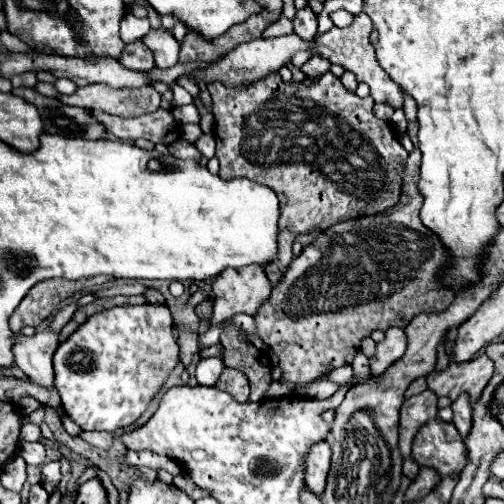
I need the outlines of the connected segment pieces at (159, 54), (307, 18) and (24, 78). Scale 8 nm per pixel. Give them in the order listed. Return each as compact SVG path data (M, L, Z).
M152 29L144 39L142 39L150 51L154 53L154 61L156 67L160 69L168 69L174 67L178 63L178 53L180 53L180 43L172 37L172 33L168 33L166 29Z
M306 7L306 9L300 9L296 13L296 19L292 21L294 23L294 33L304 39L304 41L312 41L314 39L314 33L316 33L316 27L318 27L318 21L316 21L316 13Z
M22 73L22 75L16 75L10 79L10 83L14 87L20 87L20 85L26 85L26 87L34 87L38 81L36 81L36 73Z

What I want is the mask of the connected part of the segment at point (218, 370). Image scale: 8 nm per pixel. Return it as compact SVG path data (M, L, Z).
M208 357L208 359L200 359L198 367L196 367L196 379L200 385L204 387L214 387L216 381L220 379L224 371L224 363L220 357Z

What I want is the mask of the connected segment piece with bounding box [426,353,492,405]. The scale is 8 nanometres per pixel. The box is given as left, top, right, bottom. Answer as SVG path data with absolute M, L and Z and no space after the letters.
M480 353L476 359L456 365L450 363L442 373L432 371L428 379L428 387L438 395L438 397L450 397L456 401L460 393L470 393L472 405L476 397L480 397L482 387L488 385L488 379L492 377L492 361Z

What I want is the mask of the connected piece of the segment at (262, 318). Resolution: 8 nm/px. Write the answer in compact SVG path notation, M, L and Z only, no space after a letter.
M414 149L404 165L400 201L380 213L362 215L344 223L336 223L322 231L304 251L292 259L278 287L272 289L270 299L264 303L260 313L254 317L262 341L280 359L284 381L304 385L322 377L328 369L352 365L360 343L372 331L386 331L390 327L406 327L420 313L438 313L450 307L456 293L440 287L436 275L446 267L446 249L440 239L428 231L420 221L422 199L416 191L420 179L420 149Z

